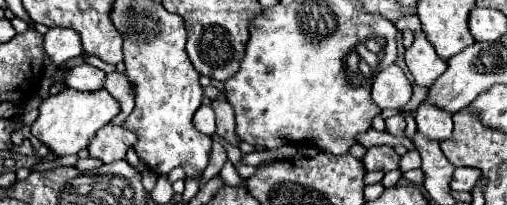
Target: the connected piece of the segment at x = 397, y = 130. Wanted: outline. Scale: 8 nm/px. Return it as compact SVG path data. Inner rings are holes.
M397 114L397 116L387 118L387 120L385 120L385 130L387 130L389 134L393 134L393 136L403 134L403 130L405 130L405 120L403 120L403 114Z

